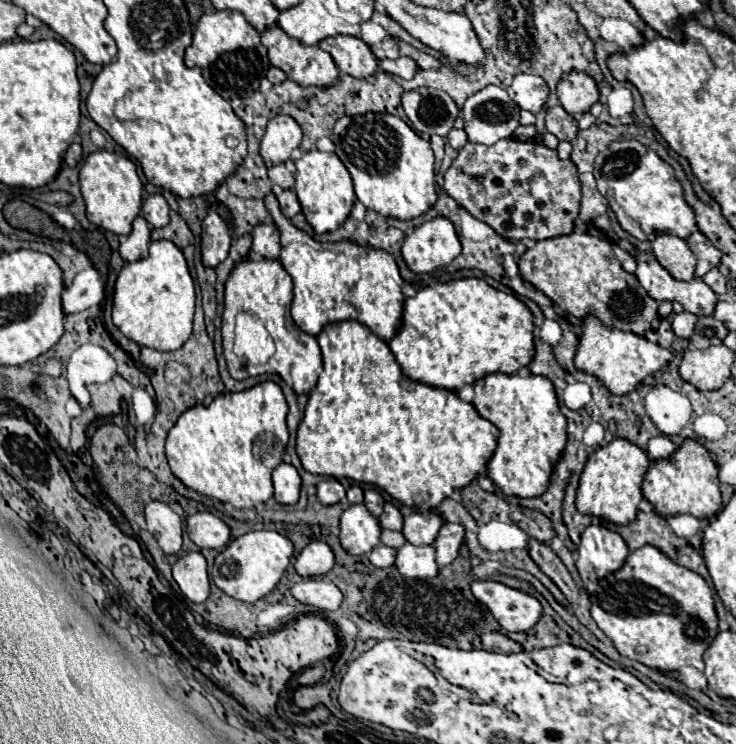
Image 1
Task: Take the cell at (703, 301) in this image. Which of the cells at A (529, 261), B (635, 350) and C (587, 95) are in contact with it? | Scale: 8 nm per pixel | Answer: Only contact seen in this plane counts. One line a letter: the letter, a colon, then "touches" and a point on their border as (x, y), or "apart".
A: touches (645, 289)
B: apart
C: apart

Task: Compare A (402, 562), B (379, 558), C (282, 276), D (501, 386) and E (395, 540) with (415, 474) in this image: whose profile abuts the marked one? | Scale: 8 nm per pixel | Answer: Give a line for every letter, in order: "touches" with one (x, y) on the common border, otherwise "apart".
A: apart
B: apart
C: touches (322, 364)
D: touches (495, 427)
E: apart

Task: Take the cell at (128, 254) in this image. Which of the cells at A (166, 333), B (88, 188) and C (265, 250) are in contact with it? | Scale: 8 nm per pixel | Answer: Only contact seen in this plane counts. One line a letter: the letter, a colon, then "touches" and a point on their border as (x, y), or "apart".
A: touches (142, 257)
B: touches (131, 224)
C: apart

